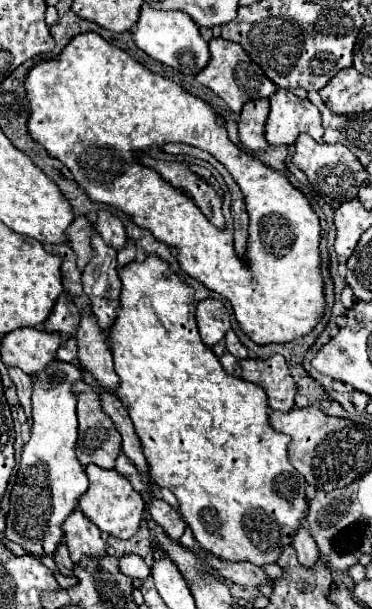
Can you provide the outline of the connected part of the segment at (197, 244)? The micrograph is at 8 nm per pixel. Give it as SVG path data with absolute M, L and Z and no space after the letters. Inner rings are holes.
M96 33L76 35L76 39L72 39L56 59L38 63L28 73L26 91L32 109L28 121L32 139L40 143L50 157L60 159L72 171L76 183L90 195L92 201L106 203L118 211L124 211L126 215L132 217L132 221L138 227L148 229L158 241L164 241L170 249L174 249L182 271L186 271L204 287L224 295L230 301L240 329L256 345L290 343L302 335L308 335L308 331L316 327L316 323L324 315L324 305L326 305L324 281L320 275L318 245L322 227L318 215L312 211L310 201L304 197L304 193L298 191L286 179L284 173L270 169L260 159L242 151L228 139L226 127L220 125L218 115L206 101L184 91L174 81L150 73L144 65L134 61L126 51L118 49L116 45L110 45ZM166 143L192 143L194 147L208 151L212 157L216 157L234 177L240 191L244 193L246 209L250 215L248 261L240 261L234 251L230 217L224 231L214 227L188 195L174 189L156 171L138 167L138 163L132 159L132 155L138 151L146 151L143 153L159 159L162 148L156 147L162 147ZM108 147L120 153L102 153Z

